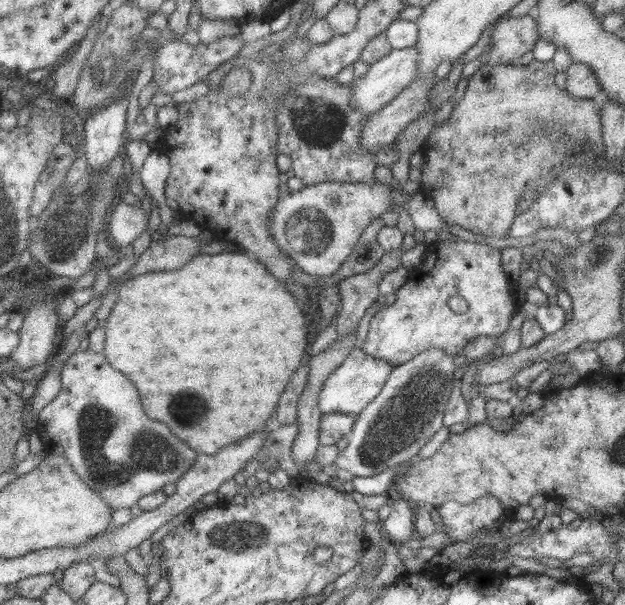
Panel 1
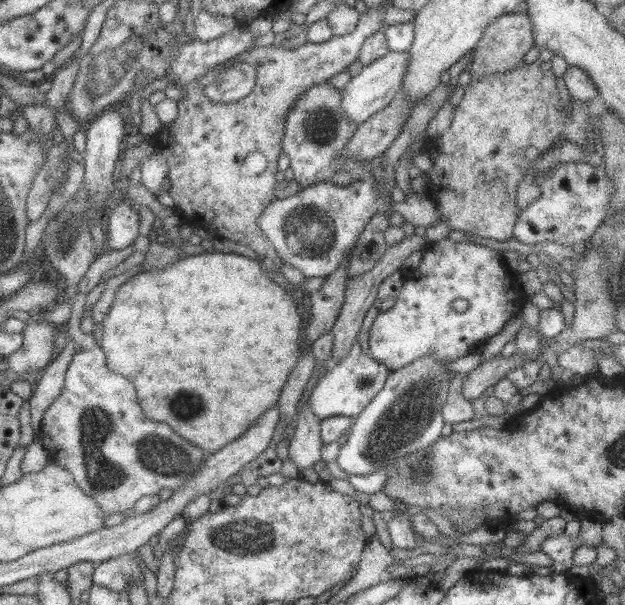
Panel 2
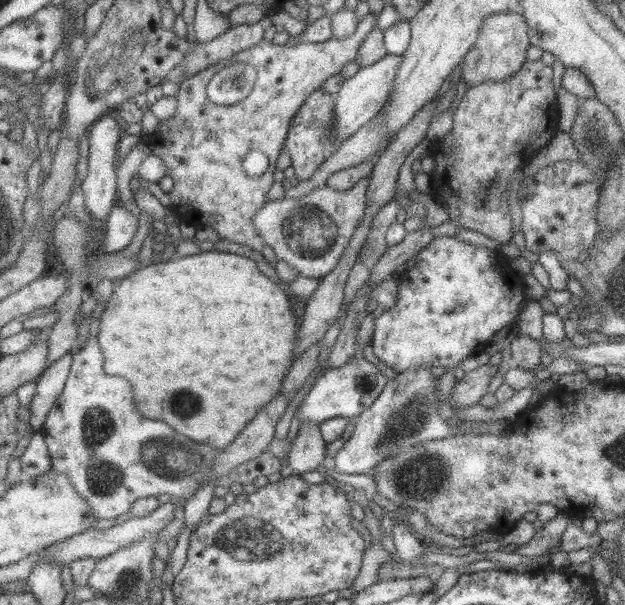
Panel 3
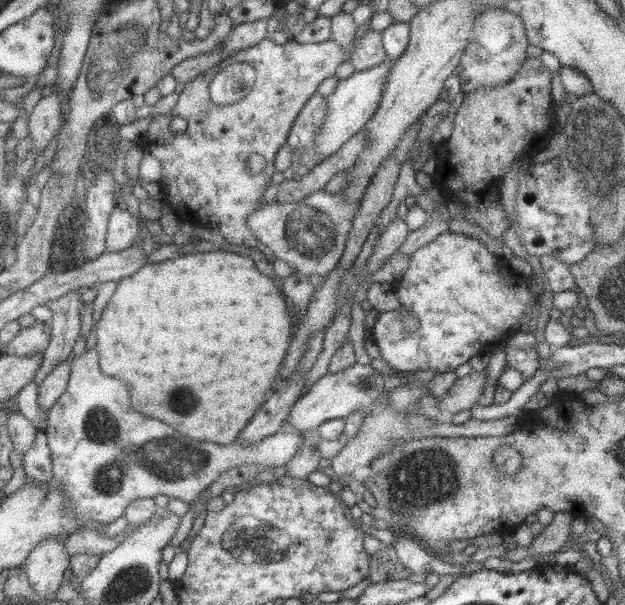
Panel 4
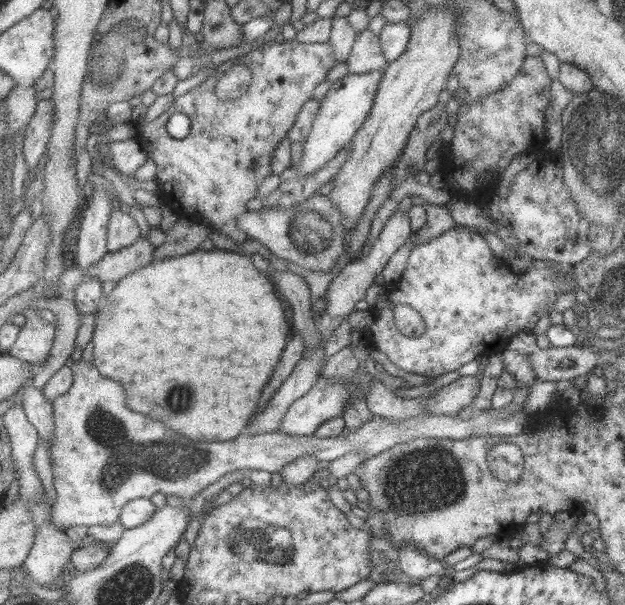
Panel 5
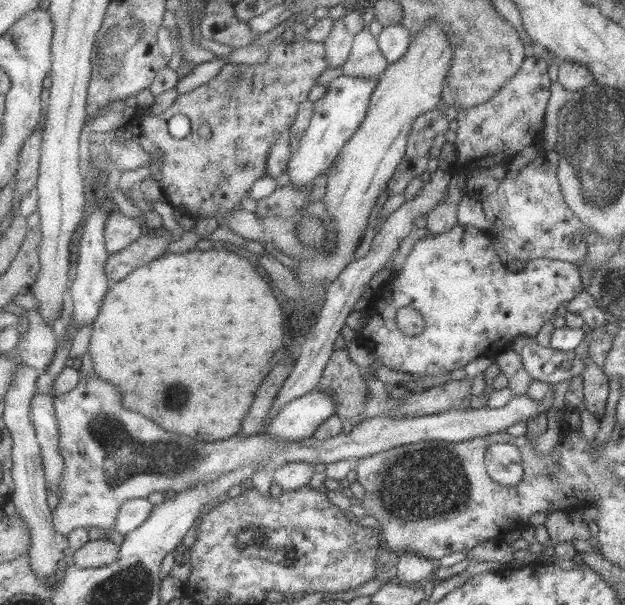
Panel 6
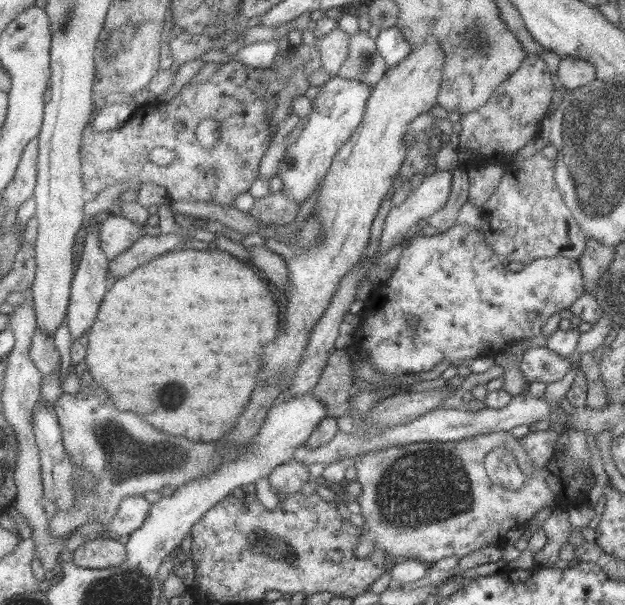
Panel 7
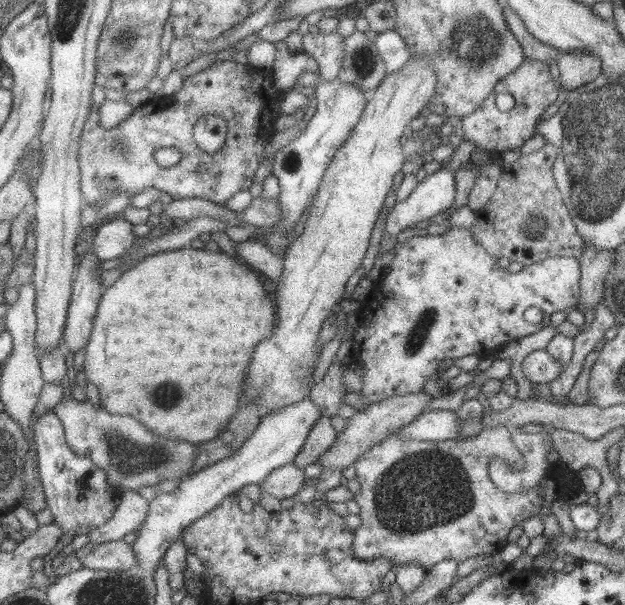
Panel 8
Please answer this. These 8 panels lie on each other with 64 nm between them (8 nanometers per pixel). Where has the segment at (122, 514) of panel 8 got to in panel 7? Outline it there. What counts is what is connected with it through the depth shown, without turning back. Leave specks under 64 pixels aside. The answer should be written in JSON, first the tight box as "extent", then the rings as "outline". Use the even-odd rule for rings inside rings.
{"extent":[105,495,151,538],"outline":[[[143,495],[123,497],[117,507],[117,512],[113,515],[113,519],[107,523],[106,528],[111,534],[105,536],[105,538],[127,536],[136,528],[139,528],[145,520],[150,506],[151,504],[145,500]]]}

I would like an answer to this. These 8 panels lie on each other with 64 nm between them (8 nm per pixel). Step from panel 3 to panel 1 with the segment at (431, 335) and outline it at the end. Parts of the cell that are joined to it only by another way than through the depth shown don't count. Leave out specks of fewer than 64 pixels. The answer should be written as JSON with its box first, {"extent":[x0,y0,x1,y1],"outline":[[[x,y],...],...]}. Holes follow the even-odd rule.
{"extent":[363,237,521,368],"outline":[[[466,237],[463,240],[453,241],[453,243],[449,243],[449,241],[435,241],[430,246],[425,247],[425,254],[423,255],[420,263],[413,267],[412,269],[408,269],[409,276],[405,281],[405,284],[401,286],[395,293],[396,300],[390,306],[382,306],[377,308],[377,312],[372,316],[369,322],[369,330],[367,336],[363,342],[363,351],[364,354],[371,356],[375,359],[380,359],[386,361],[392,368],[400,366],[409,360],[412,360],[417,354],[423,353],[428,349],[440,349],[445,355],[449,357],[459,357],[462,355],[462,349],[465,344],[476,338],[477,336],[495,336],[499,337],[503,332],[508,330],[508,323],[511,319],[511,316],[514,314],[514,311],[517,307],[521,306],[521,303],[517,301],[516,290],[512,289],[511,279],[507,273],[503,272],[501,268],[501,263],[499,261],[500,258],[500,250],[493,248],[487,244],[474,243],[473,240],[469,237]],[[452,296],[461,296],[461,298],[465,299],[468,305],[468,310],[464,314],[456,314],[455,312],[451,312],[451,310],[447,306],[448,298]]]}

